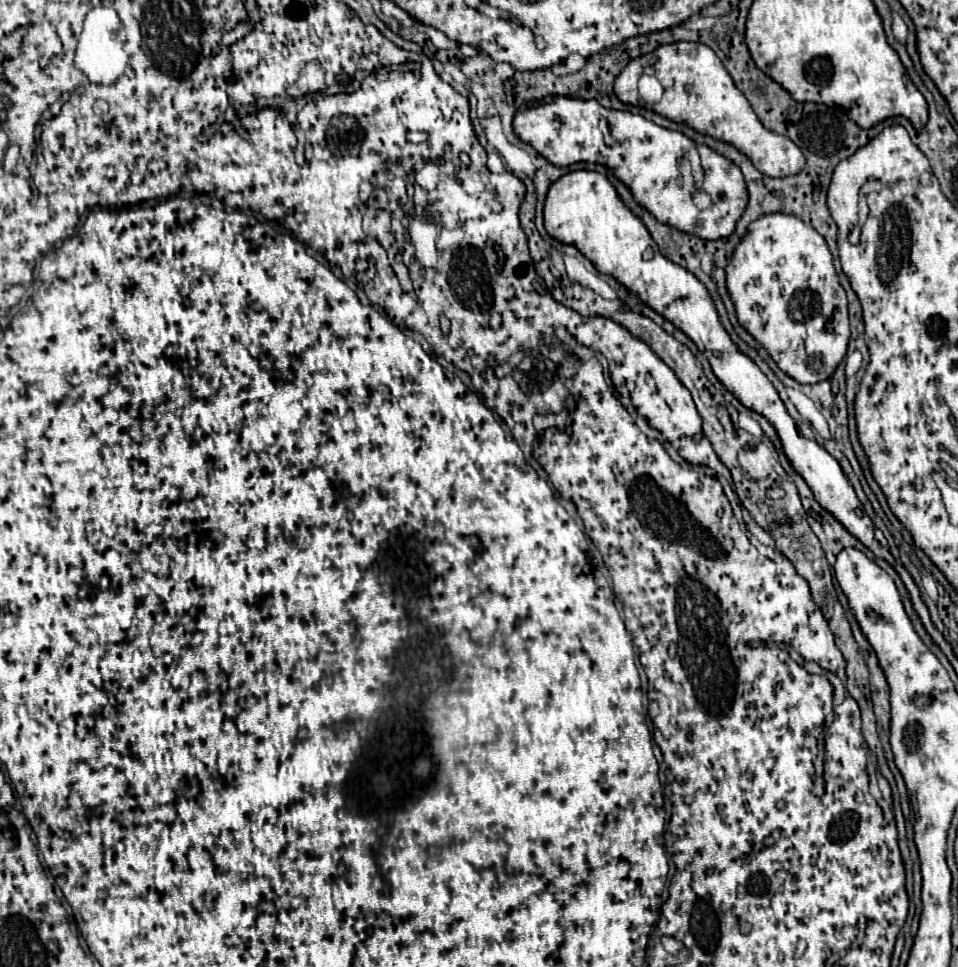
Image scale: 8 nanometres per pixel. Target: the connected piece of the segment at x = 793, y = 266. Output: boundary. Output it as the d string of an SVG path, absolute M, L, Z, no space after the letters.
M766 214L750 224L748 234L736 246L726 268L726 286L736 306L738 322L768 350L782 372L800 384L828 380L848 350L850 326L846 292L832 264L832 254L824 236L800 218L790 214Z

